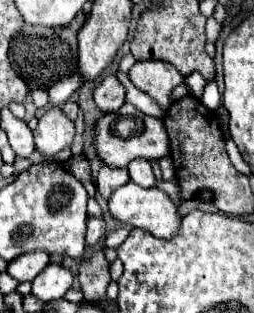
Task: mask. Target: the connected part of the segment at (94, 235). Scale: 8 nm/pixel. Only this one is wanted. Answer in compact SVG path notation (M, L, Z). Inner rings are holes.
M88 219L88 231L86 231L86 245L96 247L106 237L106 223L104 219Z

